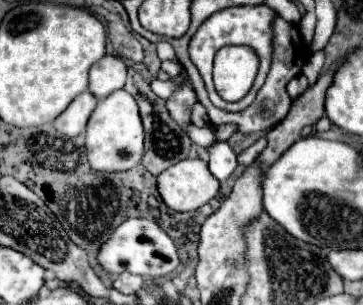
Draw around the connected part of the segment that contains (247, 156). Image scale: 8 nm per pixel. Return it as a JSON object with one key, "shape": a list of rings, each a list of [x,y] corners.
{"shape":[[[262,136],[258,142],[254,142],[250,148],[246,148],[240,156],[238,156],[238,164],[242,164],[242,166],[250,166],[258,156],[260,156],[260,152],[266,148],[266,138]]]}

